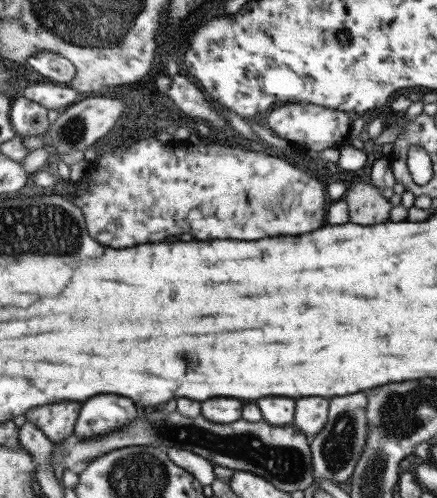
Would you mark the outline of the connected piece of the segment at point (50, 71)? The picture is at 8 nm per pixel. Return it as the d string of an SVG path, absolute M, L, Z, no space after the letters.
M46 50L32 56L28 60L30 66L40 75L52 79L57 83L71 83L76 79L77 67L66 56Z

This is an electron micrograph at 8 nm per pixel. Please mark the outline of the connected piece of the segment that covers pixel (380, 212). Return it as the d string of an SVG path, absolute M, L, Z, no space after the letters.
M354 184L342 198L348 202L350 220L356 224L378 224L388 220L392 204L386 199L381 189L372 184Z

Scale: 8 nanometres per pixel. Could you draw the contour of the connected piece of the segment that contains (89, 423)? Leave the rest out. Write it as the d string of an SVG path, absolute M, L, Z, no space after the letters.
M104 394L84 404L84 416L76 426L75 436L92 439L120 430L138 417L138 404L128 396Z

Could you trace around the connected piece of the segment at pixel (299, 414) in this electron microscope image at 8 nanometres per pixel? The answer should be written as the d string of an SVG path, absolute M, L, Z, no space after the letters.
M304 398L300 400L300 410L296 412L296 426L310 439L325 428L328 412L328 398Z

